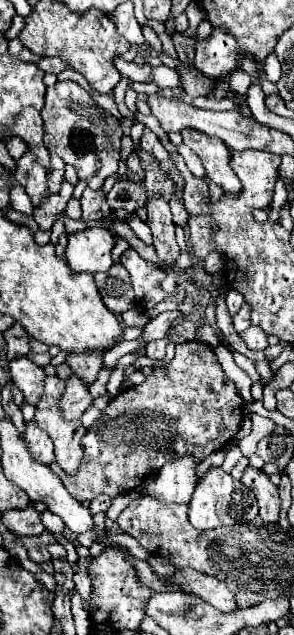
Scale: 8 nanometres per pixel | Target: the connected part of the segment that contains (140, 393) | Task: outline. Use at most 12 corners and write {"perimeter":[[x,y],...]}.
{"perimeter":[[214,351],[126,389],[84,437],[76,501],[114,499],[240,431],[244,401]]}

